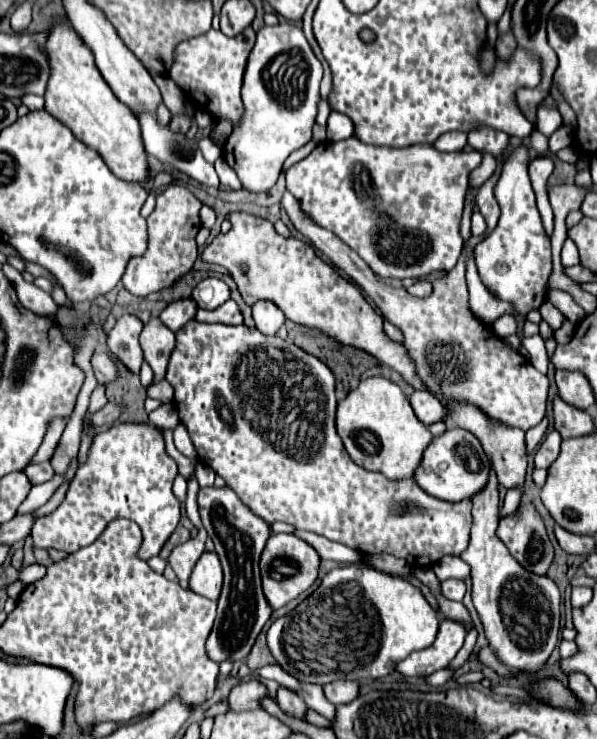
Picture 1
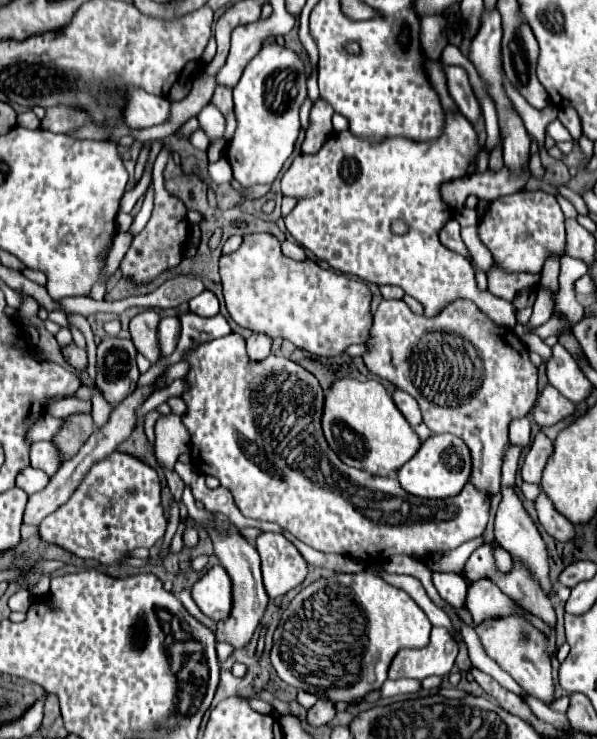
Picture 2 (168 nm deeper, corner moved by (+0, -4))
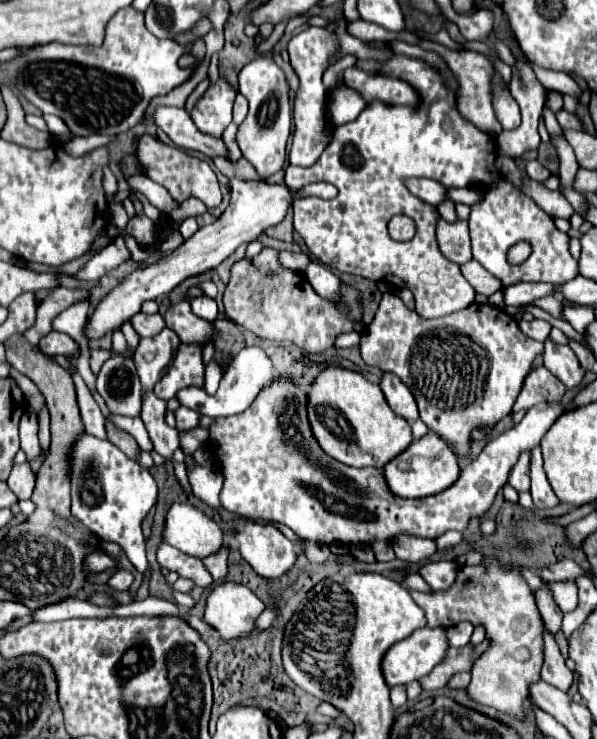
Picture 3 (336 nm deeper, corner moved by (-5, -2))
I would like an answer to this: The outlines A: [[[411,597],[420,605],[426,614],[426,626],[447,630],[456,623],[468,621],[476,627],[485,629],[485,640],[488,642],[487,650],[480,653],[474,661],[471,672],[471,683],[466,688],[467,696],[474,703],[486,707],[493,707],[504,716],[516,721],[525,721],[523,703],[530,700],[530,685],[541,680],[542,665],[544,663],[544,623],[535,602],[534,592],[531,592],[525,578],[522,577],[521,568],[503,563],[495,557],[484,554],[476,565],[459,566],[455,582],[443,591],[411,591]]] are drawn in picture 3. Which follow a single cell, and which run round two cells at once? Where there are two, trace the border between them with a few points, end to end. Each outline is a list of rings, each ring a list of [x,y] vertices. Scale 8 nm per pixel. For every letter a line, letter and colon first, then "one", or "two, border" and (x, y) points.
A: one

